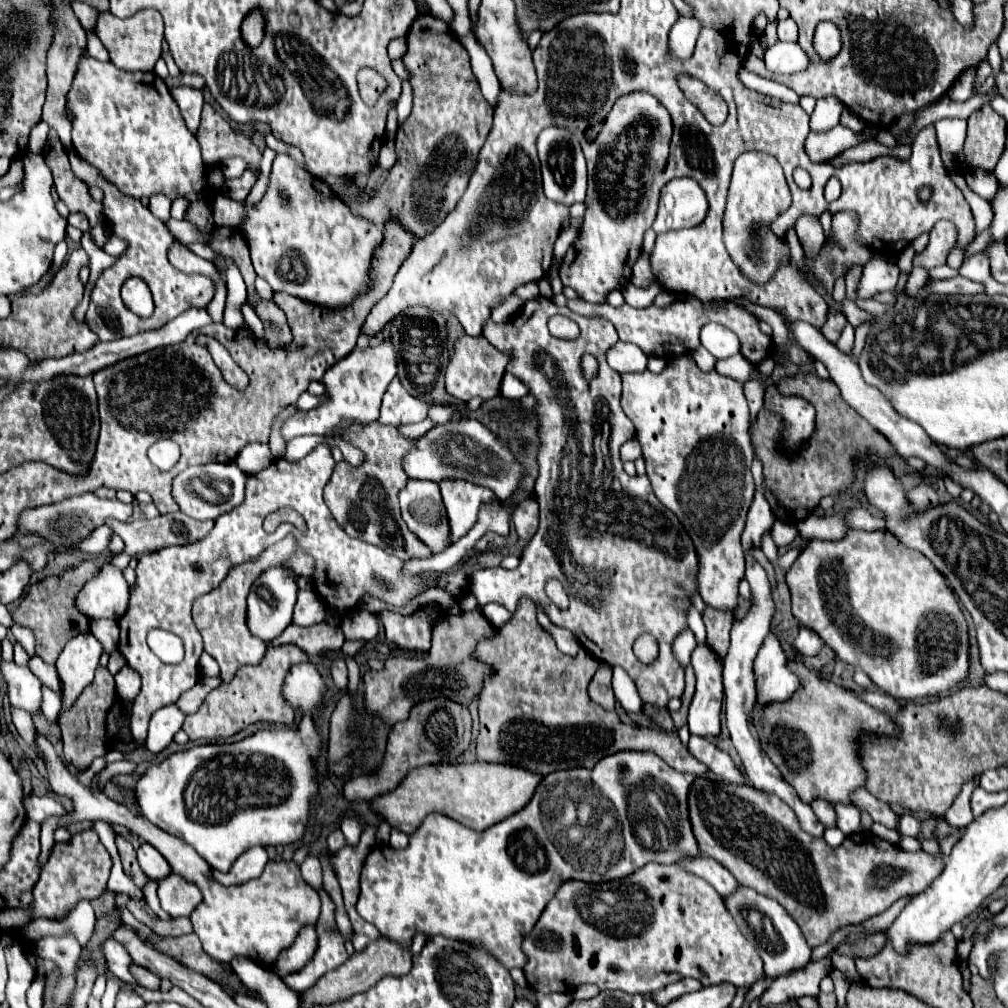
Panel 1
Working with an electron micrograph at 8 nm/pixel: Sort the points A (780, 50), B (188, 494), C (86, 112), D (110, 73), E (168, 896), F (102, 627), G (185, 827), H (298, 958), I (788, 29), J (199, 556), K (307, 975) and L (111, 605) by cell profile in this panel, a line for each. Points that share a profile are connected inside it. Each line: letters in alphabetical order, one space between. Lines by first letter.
A
B
C D
E
F
G
H
I
J
K
L

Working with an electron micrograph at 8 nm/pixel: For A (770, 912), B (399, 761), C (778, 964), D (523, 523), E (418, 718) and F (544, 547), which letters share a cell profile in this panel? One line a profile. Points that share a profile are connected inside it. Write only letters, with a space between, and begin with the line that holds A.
A C
B E
D
F

